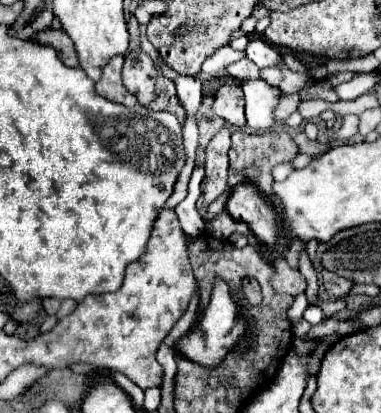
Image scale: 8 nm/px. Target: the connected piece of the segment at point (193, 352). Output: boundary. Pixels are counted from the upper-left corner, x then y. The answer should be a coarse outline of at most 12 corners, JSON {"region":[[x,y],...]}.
{"region":[[216,278],[206,310],[174,350],[218,366],[246,334],[228,284]]}

